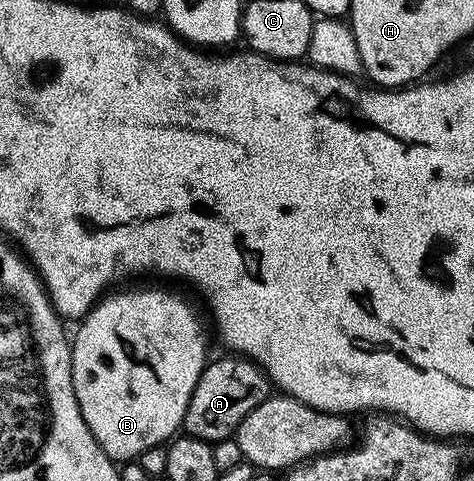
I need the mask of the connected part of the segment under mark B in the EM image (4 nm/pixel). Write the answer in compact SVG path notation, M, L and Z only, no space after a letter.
M124 289L101 297L79 325L80 330L70 341L72 386L82 419L86 419L86 427L90 427L90 435L94 435L102 451L111 461L132 463L142 451L175 438L183 426L191 393L210 357L208 333L199 311L168 289Z

